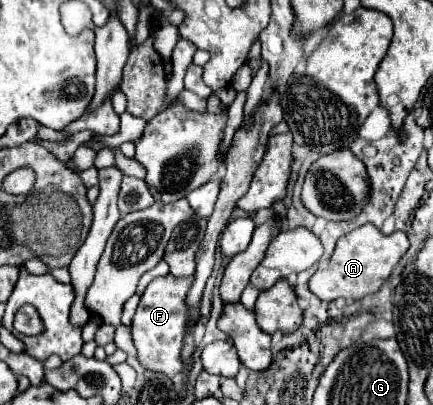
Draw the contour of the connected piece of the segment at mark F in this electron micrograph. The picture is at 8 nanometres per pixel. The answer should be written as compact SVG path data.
M173 275L153 279L143 297L141 303L135 311L133 323L131 323L131 333L133 333L133 343L137 347L137 359L141 361L143 367L151 371L165 373L167 377L177 375L183 369L181 361L181 347L183 347L183 331L187 323L187 305L185 305L185 295L193 283L193 277L177 279Z

